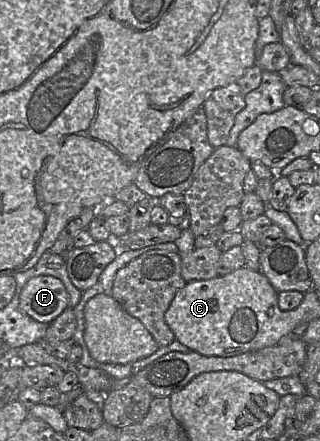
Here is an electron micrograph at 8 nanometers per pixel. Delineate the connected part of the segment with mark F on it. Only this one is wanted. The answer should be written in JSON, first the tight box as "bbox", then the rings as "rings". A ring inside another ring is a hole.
{"bbox":[19,275,69,324],"rings":[[[42,275],[31,278],[19,297],[19,308],[34,320],[50,324],[67,307],[69,295],[61,280]]]}

